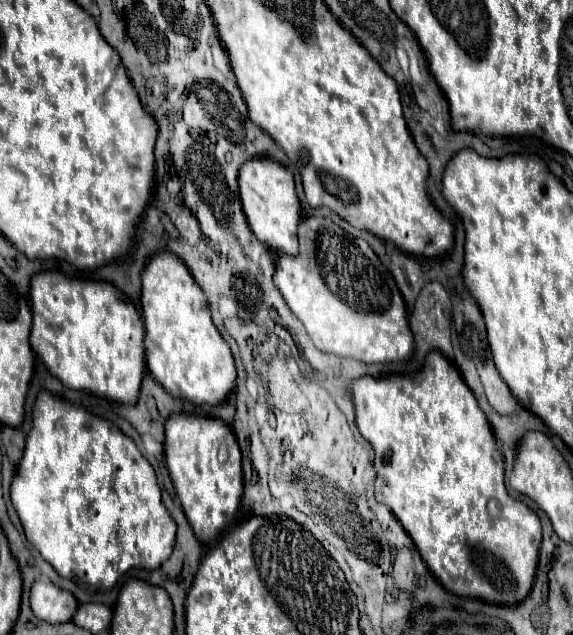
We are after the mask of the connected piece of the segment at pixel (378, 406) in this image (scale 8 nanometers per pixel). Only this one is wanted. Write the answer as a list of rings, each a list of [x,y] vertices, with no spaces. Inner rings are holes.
[[[431,350],[427,356],[427,362],[423,370],[417,376],[387,376],[387,378],[373,378],[373,376],[363,376],[359,380],[353,380],[351,384],[351,394],[355,402],[355,412],[357,412],[357,428],[361,436],[373,446],[375,450],[375,498],[377,502],[385,504],[391,508],[391,512],[397,516],[397,520],[403,524],[407,534],[413,538],[415,546],[419,548],[425,564],[429,570],[435,574],[435,578],[453,594],[457,596],[469,596],[469,598],[479,598],[483,602],[495,602],[499,606],[517,606],[523,602],[523,598],[529,596],[533,582],[535,582],[535,570],[537,570],[537,560],[539,560],[539,546],[541,546],[541,524],[539,518],[533,510],[529,510],[525,504],[513,500],[507,490],[505,490],[505,462],[501,450],[497,450],[497,442],[493,436],[493,428],[479,408],[473,392],[465,382],[461,380],[461,374],[451,366],[451,362],[439,352]]]

